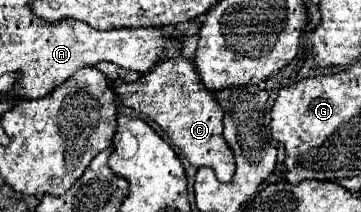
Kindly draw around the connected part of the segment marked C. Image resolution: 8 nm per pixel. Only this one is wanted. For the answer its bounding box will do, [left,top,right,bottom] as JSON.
[112,56,234,182]

